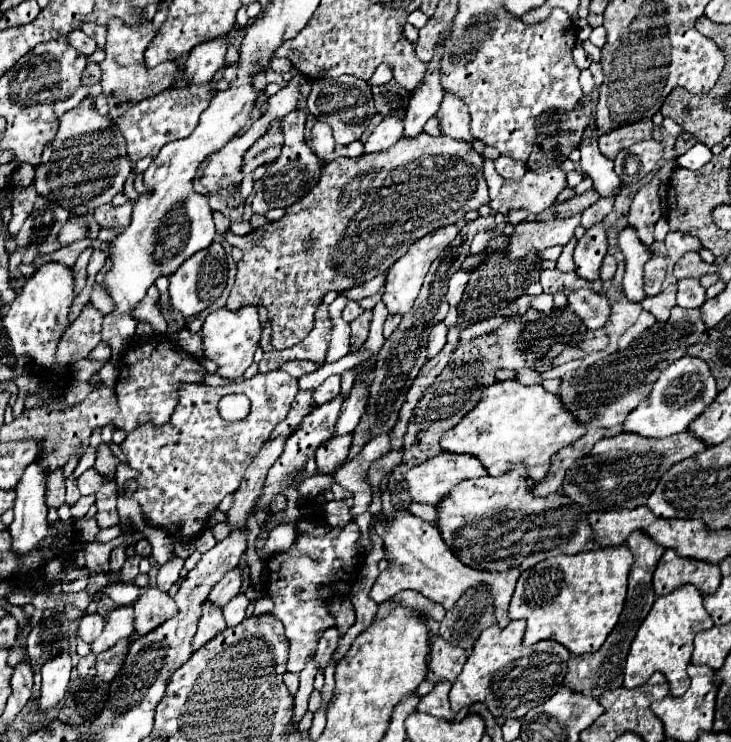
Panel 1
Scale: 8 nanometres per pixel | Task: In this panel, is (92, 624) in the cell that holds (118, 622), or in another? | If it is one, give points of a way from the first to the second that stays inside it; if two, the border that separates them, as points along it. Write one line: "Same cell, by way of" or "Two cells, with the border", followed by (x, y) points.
Two cells, with the border (91, 645), (101, 635), (101, 632), (104, 628), (105, 619)

